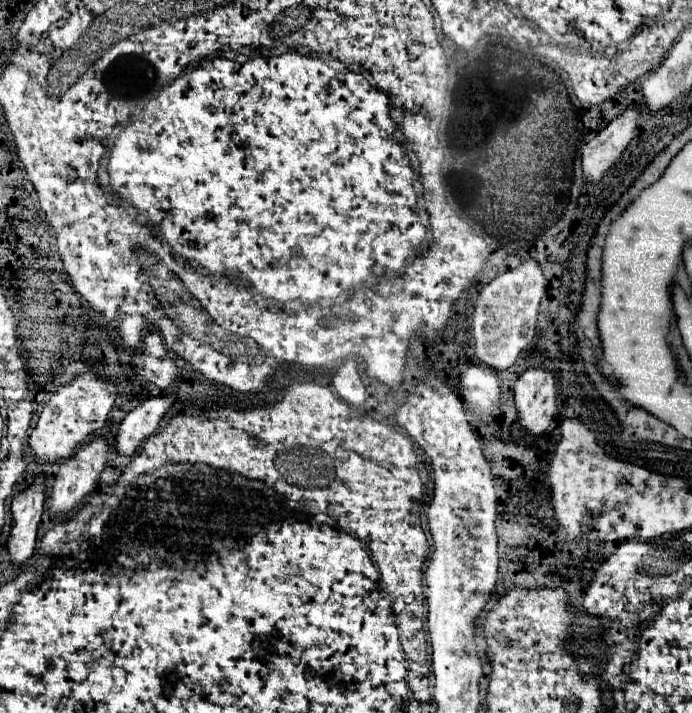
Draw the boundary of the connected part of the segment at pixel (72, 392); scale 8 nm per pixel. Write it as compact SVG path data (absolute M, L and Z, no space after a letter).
M89 371L77 375L69 385L61 387L41 411L37 425L29 435L31 457L37 457L43 463L67 461L75 453L79 443L89 437L89 433L95 433L101 427L105 427L115 397L117 397L117 387L113 385L113 381L93 375Z

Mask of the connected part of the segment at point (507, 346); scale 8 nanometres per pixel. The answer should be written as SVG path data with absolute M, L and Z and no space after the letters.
M527 259L517 269L497 275L487 283L477 299L473 315L473 335L475 335L475 355L481 363L493 369L509 369L519 353L531 343L537 327L539 301L545 295L545 277L537 261Z

